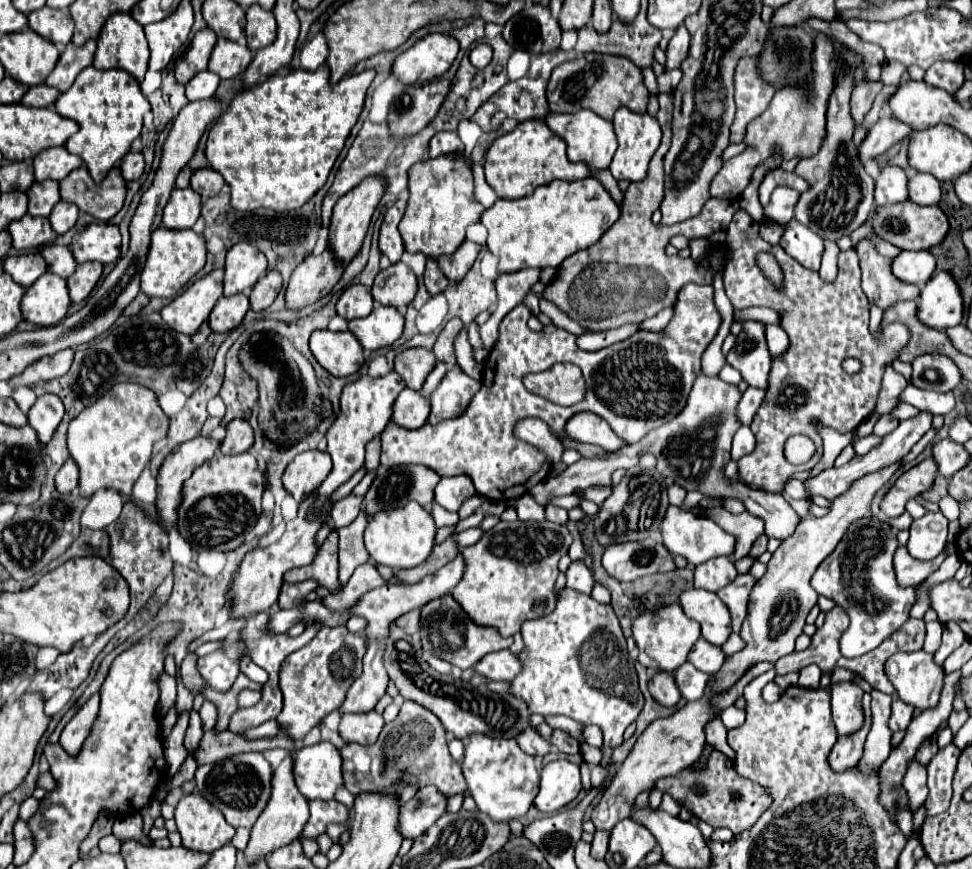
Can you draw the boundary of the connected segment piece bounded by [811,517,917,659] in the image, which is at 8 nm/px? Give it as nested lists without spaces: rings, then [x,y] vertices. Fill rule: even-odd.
[[[875,517],[853,521],[837,549],[817,567],[811,587],[841,607],[849,619],[849,639],[841,639],[843,657],[859,657],[881,645],[907,619],[917,601],[917,587],[899,587],[893,571],[893,553],[899,547],[895,529]]]

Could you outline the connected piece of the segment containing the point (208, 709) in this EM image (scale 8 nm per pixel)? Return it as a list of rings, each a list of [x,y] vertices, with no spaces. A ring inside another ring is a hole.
[[[205,701],[205,703],[203,703],[203,707],[199,709],[199,715],[201,715],[203,731],[209,731],[209,729],[215,725],[215,721],[217,721],[217,707],[215,707],[213,703]]]

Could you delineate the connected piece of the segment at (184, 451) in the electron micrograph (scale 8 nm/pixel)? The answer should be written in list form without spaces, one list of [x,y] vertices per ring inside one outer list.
[[[195,437],[177,445],[163,461],[157,475],[157,511],[161,515],[163,527],[167,531],[175,529],[177,505],[181,503],[181,485],[191,477],[197,465],[203,465],[205,459],[211,459],[219,441],[209,437]]]

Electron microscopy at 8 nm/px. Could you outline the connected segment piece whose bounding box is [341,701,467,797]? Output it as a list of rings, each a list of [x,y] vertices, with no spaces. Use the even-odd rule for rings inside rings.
[[[413,701],[403,703],[397,719],[383,727],[383,731],[379,733],[373,745],[347,743],[341,749],[341,757],[343,757],[343,781],[353,795],[383,793],[385,789],[393,785],[401,789],[405,789],[407,785],[413,785],[417,789],[435,785],[439,793],[445,797],[451,797],[457,793],[467,795],[467,783],[463,779],[461,765],[449,755],[449,749],[447,749],[445,727],[433,713],[429,713],[425,707]],[[357,751],[369,757],[369,765],[365,771],[359,771],[353,767],[351,755]]]

